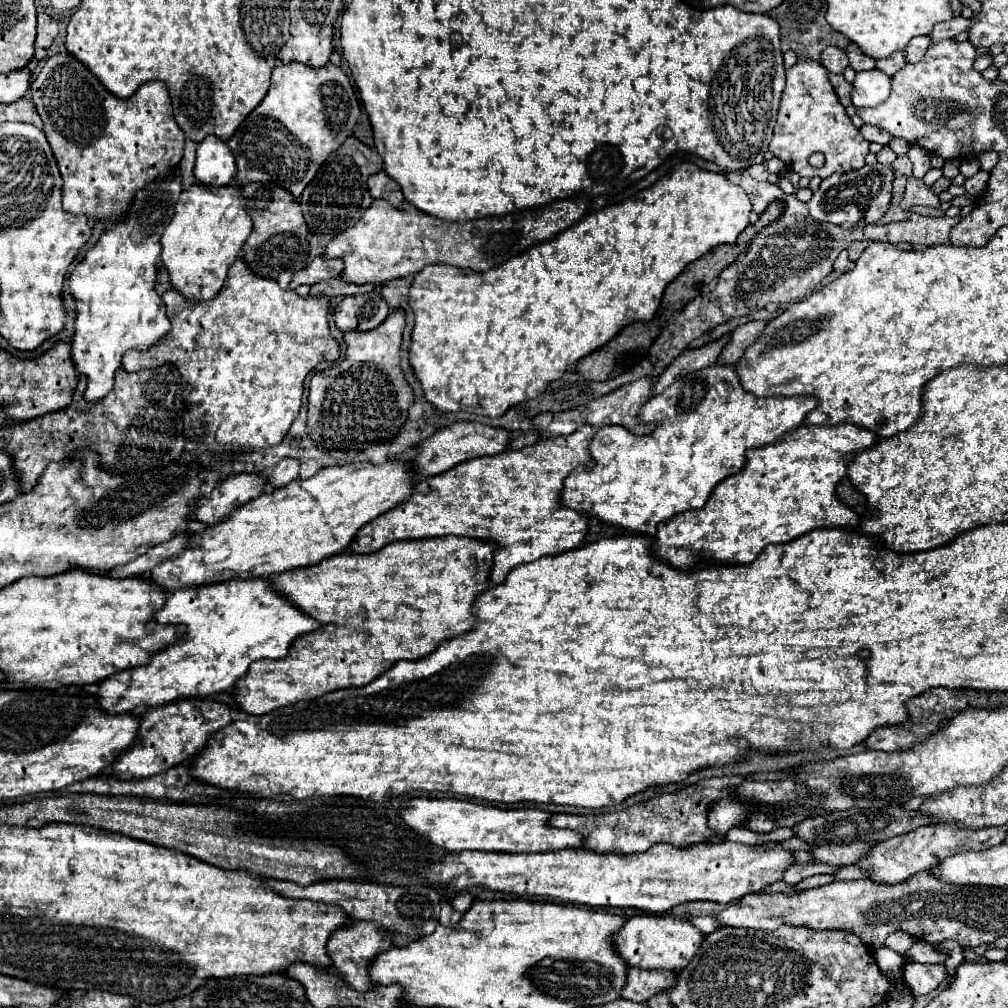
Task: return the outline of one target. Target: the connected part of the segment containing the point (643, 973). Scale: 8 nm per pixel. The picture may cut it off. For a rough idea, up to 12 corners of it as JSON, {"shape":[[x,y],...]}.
{"shape":[[627,970],[619,996],[647,1002],[673,984],[675,972]]}

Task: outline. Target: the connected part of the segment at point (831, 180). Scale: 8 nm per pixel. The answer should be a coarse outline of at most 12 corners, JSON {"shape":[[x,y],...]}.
{"shape":[[893,168],[831,174],[807,202],[815,220],[875,224]]}

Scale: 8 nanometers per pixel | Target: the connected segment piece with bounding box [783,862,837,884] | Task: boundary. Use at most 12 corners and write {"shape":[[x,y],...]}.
{"shape":[[791,864],[783,872],[787,884],[797,884],[813,874],[831,874],[837,866]]}

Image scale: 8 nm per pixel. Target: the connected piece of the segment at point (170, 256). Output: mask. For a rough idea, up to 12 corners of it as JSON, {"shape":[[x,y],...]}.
{"shape":[[193,184],[161,238],[189,300],[221,290],[253,222],[241,186]]}

